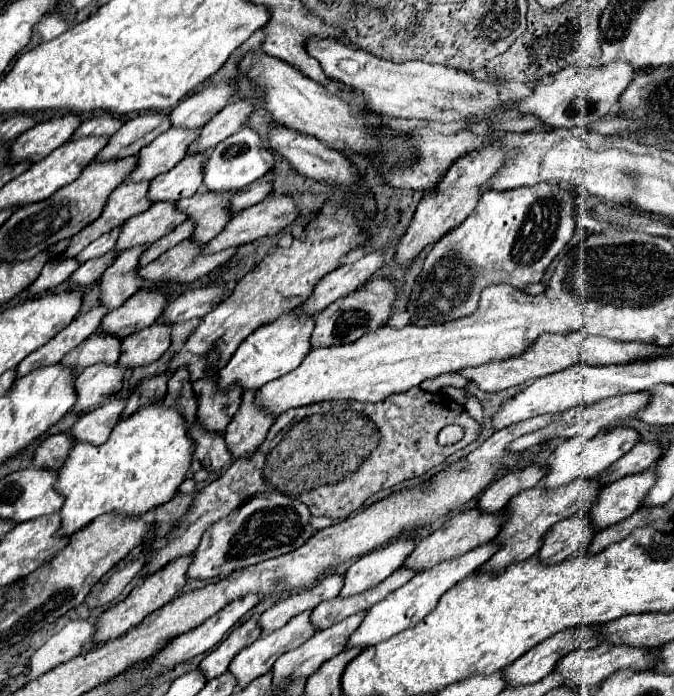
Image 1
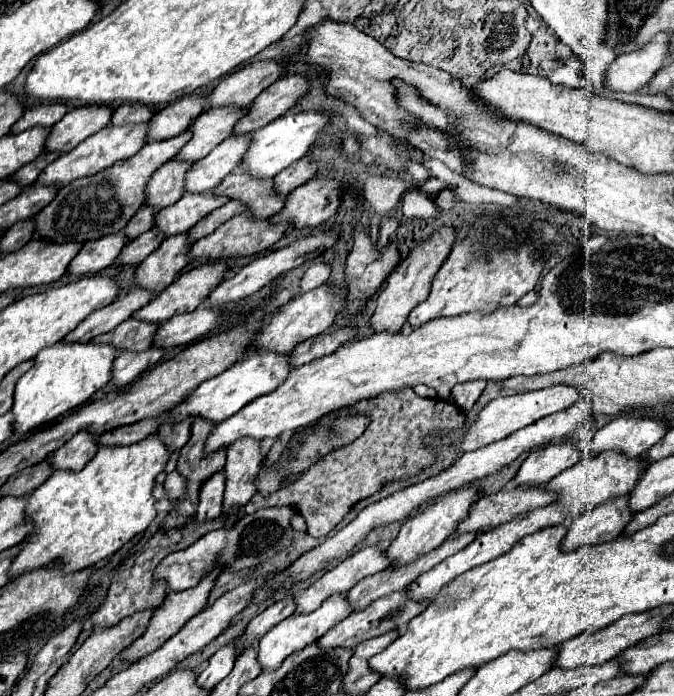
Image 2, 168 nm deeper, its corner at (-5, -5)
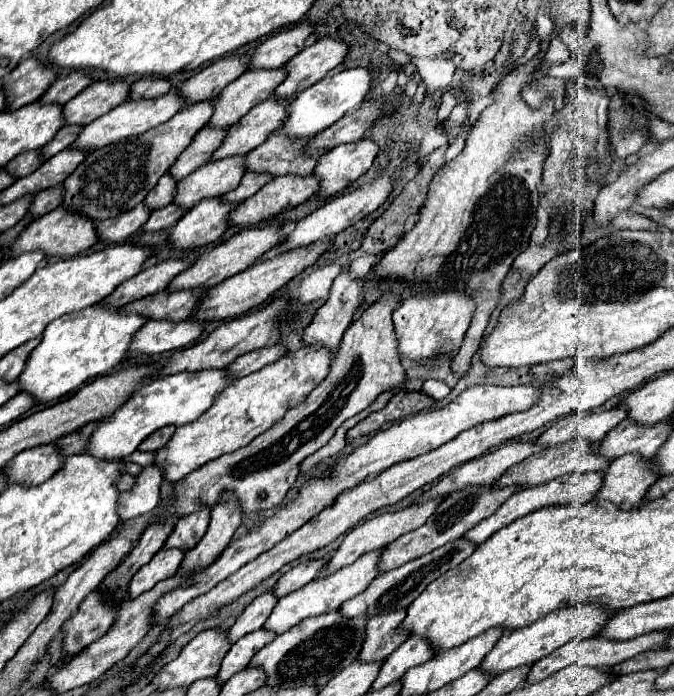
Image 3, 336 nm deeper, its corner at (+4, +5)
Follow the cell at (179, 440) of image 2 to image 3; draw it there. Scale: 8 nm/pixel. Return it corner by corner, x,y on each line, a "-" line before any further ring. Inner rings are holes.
165,426
165,428
159,428
157,432
153,432
151,436
147,436
143,442
141,442
141,448
139,450
159,450
163,448
169,438
175,434
175,426

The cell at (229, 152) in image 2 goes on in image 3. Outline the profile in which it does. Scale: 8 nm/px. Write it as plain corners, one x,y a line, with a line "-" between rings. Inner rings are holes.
267,98
265,102
251,108
243,118
227,128
227,136
213,152
211,162
229,156
243,156
263,144
265,138
281,126
281,120
285,118
285,102
289,100

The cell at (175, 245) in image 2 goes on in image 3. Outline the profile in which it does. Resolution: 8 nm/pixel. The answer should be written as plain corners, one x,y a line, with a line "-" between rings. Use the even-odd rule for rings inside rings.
219,198
199,202
169,230
171,250
187,250
217,242
227,230
227,214
235,206
237,204
223,204

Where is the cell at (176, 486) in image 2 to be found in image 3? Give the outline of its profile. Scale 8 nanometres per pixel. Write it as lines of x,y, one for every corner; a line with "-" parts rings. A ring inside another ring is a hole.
157,464
145,466
137,476
137,484
131,492
123,492
119,498
119,516
121,520
137,518
149,510
153,510
159,502
159,484
161,470

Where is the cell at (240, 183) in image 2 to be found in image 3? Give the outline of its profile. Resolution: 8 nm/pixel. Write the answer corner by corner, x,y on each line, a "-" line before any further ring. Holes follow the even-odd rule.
273,134
269,136
259,148
251,150
245,156
245,170
247,172
269,172
273,176
309,176
317,164
317,158
325,152
319,152
317,156
305,156
305,146
307,140
299,140
297,144
293,144
293,140
281,140
281,136

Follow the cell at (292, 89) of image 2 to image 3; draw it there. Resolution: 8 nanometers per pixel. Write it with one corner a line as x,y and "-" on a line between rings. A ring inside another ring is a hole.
321,38
313,42
285,64
287,76
277,86
273,96
285,100
289,96
303,92
305,88
323,80
327,72
337,68
343,62
345,54
347,54
347,44
341,40

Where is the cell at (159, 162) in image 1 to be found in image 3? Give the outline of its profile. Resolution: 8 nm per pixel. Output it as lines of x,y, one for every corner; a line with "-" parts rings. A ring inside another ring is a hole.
285,68
269,72
243,72
237,80
221,90
213,104
213,116
209,118
209,128
225,128
235,124
237,118
245,116
253,106
267,100
273,90
285,78

